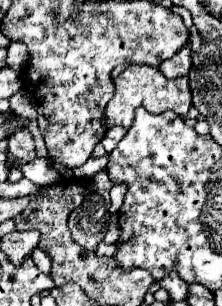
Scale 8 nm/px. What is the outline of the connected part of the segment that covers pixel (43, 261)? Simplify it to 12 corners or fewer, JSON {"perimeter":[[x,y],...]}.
{"perimeter":[[36,248],[32,260],[44,272],[50,272],[52,258]]}

